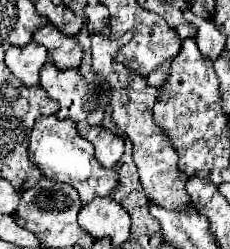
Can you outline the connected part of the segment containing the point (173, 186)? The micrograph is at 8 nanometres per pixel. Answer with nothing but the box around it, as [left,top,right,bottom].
[104,76,190,212]

